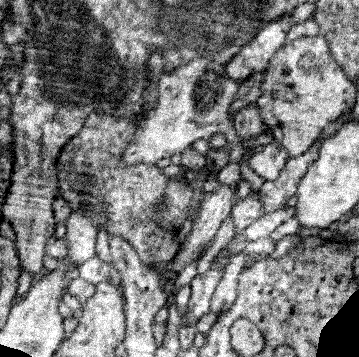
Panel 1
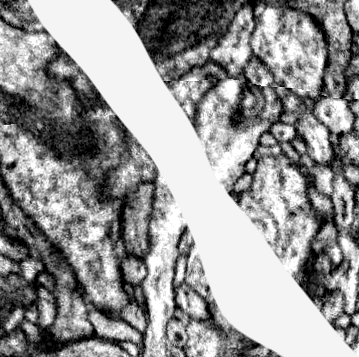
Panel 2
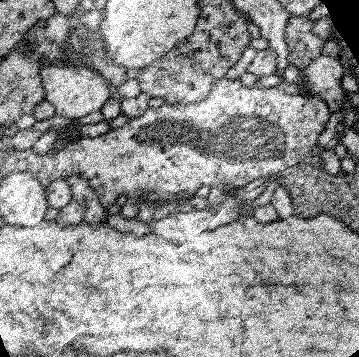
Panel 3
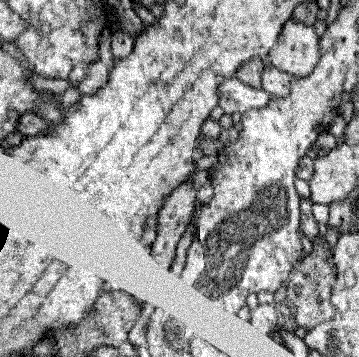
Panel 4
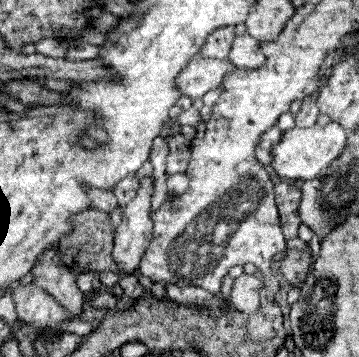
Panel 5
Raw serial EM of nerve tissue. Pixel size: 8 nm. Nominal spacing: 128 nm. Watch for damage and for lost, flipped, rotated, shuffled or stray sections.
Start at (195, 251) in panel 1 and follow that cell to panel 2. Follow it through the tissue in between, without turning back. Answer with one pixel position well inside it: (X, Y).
(314, 134)

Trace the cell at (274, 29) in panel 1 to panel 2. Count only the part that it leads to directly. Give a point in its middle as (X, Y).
(233, 53)

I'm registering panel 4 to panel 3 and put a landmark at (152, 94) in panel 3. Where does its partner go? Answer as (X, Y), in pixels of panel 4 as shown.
(306, 219)

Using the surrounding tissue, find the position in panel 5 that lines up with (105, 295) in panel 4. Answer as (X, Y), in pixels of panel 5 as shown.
(107, 223)

